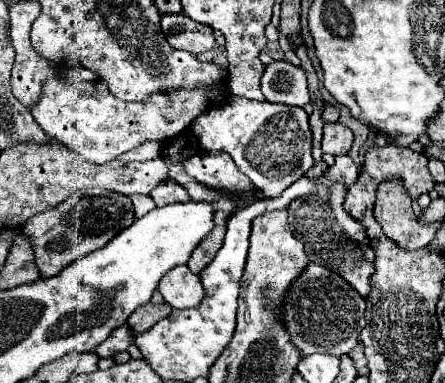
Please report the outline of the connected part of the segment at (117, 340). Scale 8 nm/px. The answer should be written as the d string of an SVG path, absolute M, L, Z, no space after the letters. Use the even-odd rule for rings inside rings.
M122 325L122 327L116 327L116 331L112 331L112 335L102 345L98 345L96 355L98 357L114 357L116 353L126 351L132 343L134 343L132 329L128 325Z

